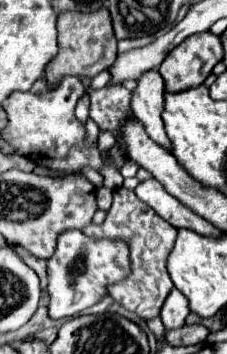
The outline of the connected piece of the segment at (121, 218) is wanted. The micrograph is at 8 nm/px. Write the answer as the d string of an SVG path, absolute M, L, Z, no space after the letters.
M120 187L114 191L114 203L108 211L106 221L102 225L84 227L84 233L90 237L100 237L100 239L102 237L122 239L130 245L132 273L128 279L112 285L108 289L108 295L114 301L118 301L124 309L134 311L136 315L140 315L146 321L160 317L162 301L166 301L166 297L170 295L170 291L174 287L170 281L168 269L166 269L166 257L170 255L170 249L174 247L176 227L172 227L168 221L158 217L158 213L154 213L144 201L140 201L134 191Z

